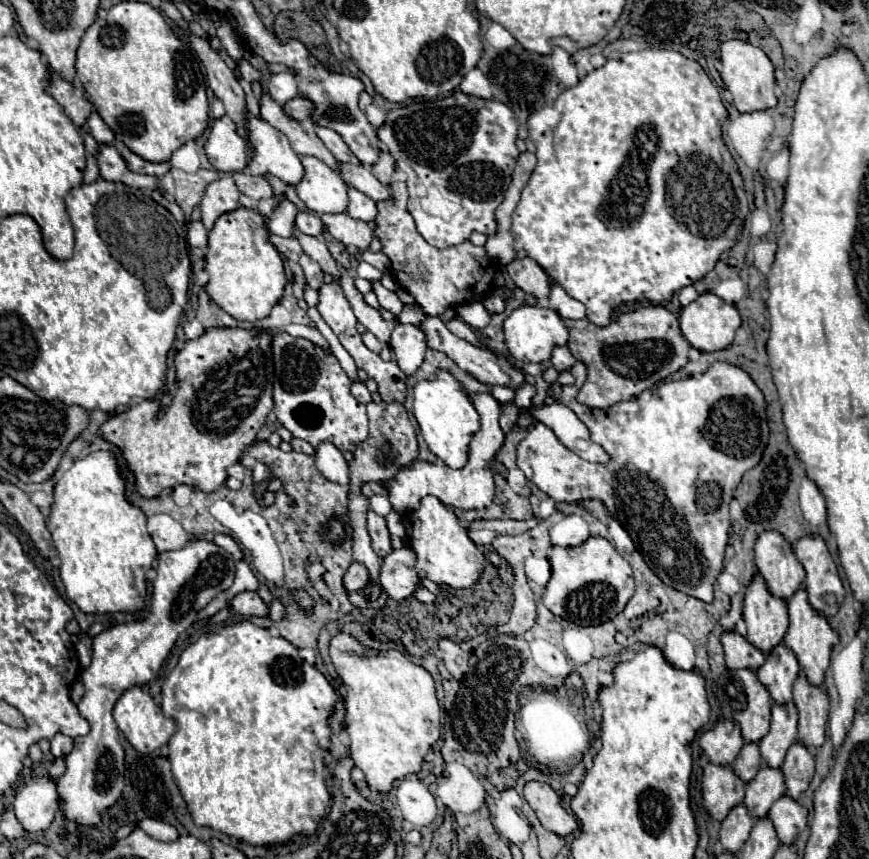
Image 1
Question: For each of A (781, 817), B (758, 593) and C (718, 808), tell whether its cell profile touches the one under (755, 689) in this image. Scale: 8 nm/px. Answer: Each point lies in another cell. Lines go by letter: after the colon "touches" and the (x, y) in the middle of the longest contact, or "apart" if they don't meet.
A: apart
B: apart
C: apart

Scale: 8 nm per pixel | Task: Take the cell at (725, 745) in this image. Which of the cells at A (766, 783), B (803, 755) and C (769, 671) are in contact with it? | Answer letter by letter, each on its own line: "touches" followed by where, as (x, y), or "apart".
A: apart
B: apart
C: apart

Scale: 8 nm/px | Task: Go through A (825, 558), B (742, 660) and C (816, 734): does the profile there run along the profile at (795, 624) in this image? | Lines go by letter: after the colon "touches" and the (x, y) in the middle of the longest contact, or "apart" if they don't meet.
A: touches (814, 606)
B: apart
C: touches (808, 679)

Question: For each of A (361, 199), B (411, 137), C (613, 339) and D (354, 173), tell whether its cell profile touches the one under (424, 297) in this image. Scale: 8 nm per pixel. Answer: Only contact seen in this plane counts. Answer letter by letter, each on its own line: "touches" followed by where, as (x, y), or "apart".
A: touches (376, 211)
B: touches (420, 233)
C: apart
D: touches (385, 199)

